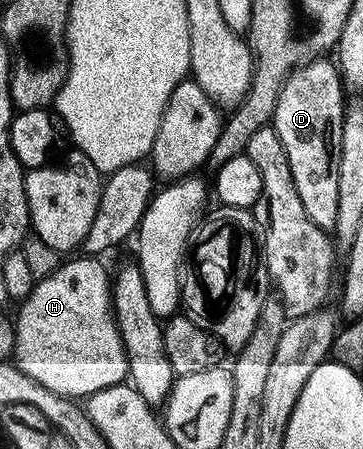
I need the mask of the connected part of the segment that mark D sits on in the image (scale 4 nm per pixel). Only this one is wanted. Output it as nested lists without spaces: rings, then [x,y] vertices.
[[[314,58],[294,68],[279,94],[271,126],[287,150],[287,162],[291,162],[291,178],[307,218],[315,226],[333,230],[338,213],[339,164],[341,131],[347,109],[346,89],[336,63],[329,58]]]

